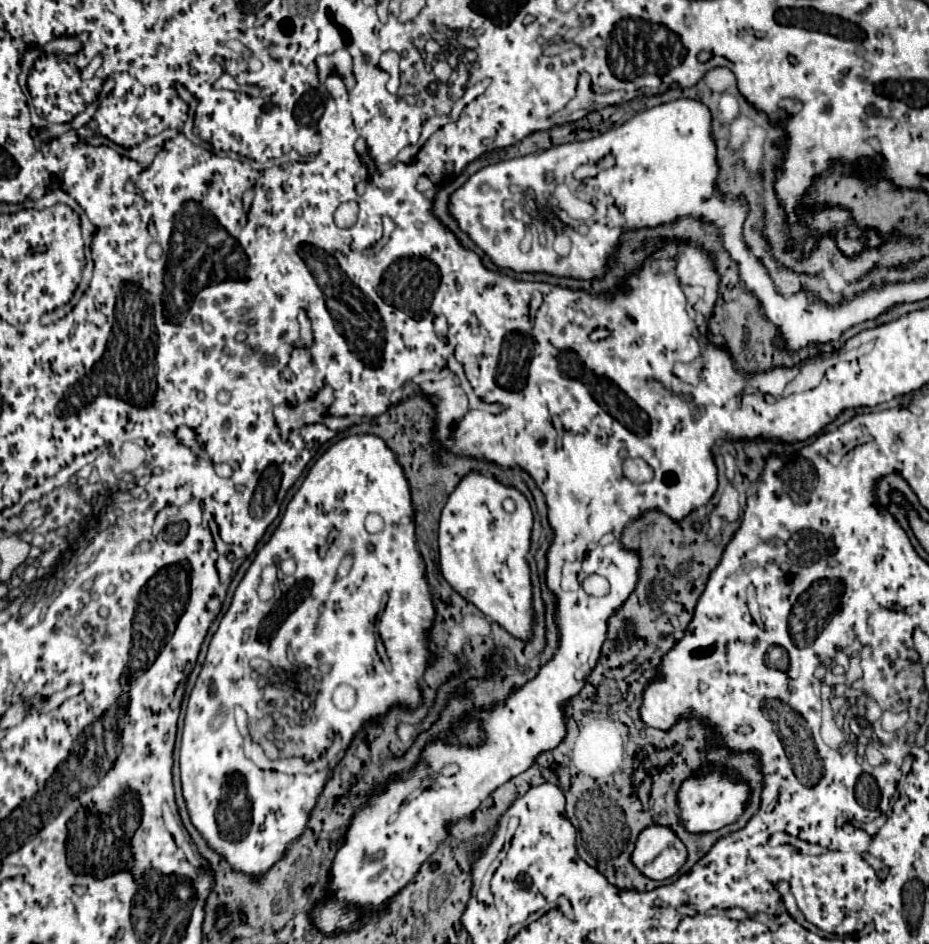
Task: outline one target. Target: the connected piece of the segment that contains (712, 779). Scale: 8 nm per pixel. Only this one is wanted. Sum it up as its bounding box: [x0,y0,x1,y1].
[679,766,749,834]

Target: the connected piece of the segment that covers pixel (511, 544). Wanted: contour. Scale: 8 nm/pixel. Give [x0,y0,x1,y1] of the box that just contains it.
[439,472,533,640]

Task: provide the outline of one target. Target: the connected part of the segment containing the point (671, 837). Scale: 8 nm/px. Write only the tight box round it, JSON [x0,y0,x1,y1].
[631,826,687,880]

